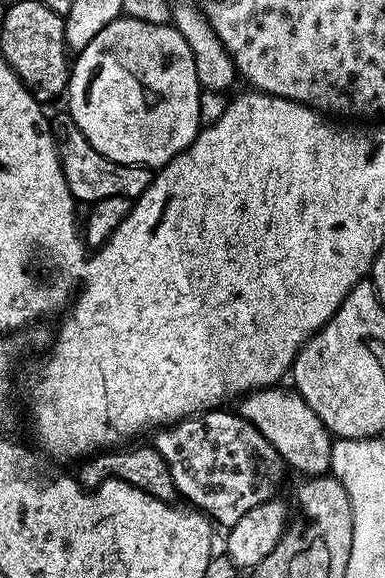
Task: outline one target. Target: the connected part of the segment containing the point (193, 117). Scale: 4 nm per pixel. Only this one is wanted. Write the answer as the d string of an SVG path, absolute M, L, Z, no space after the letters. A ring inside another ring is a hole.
M119 17L106 25L90 41L90 45L86 45L75 56L68 77L66 92L68 107L66 107L66 111L76 122L78 129L82 129L86 141L90 141L90 145L94 145L94 149L98 149L98 153L102 153L102 157L110 157L110 161L118 161L122 165L159 169L167 165L174 157L178 157L178 153L185 151L196 140L197 133L202 129L202 122L200 123L200 95L202 96L202 88L198 81L198 69L194 69L194 55L190 53L190 45L186 45L186 37L182 37L182 33L178 33L175 27L166 23L150 25L146 21L134 21L133 19Z

